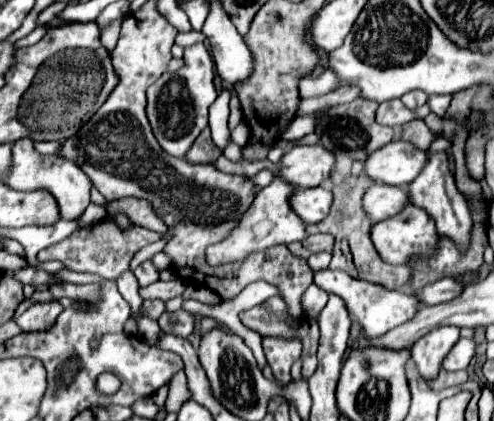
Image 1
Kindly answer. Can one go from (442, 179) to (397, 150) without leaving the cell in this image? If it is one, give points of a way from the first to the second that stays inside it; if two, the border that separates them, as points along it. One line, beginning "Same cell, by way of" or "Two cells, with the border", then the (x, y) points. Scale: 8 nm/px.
Two cells, with the border (407, 188), (422, 172), (427, 161), (427, 152)

